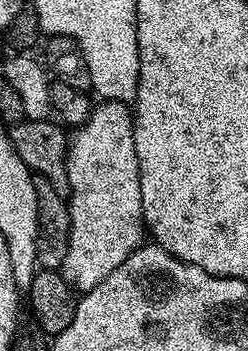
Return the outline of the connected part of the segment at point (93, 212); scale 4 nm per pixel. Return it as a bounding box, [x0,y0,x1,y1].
[59,99,147,292]

